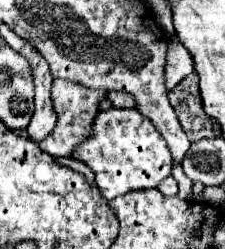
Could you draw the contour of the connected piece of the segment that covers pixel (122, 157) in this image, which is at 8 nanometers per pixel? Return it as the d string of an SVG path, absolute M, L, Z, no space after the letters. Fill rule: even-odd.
M111 108L97 114L93 138L89 138L73 158L83 160L93 170L95 184L105 200L113 200L131 190L157 188L173 168L173 158L163 136L135 108Z

